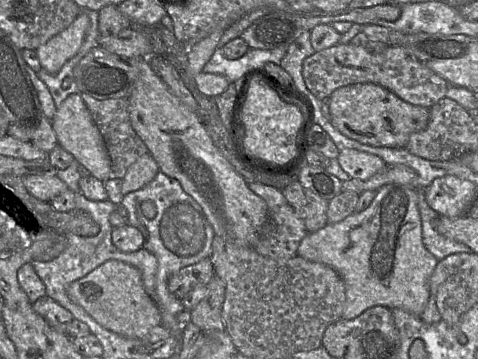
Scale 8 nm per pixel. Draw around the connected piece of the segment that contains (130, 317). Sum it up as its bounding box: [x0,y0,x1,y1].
[67,260,161,337]

